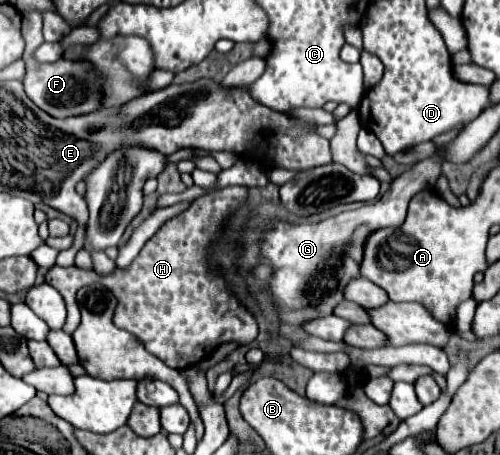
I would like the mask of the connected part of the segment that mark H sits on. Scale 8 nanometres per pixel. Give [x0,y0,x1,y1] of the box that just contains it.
[45,186,257,370]

